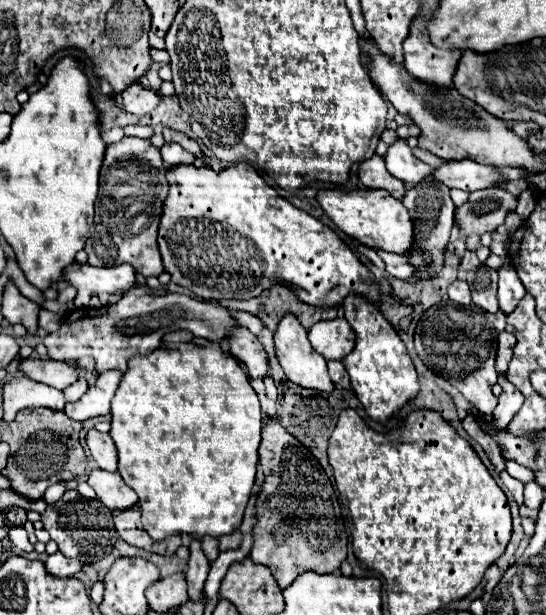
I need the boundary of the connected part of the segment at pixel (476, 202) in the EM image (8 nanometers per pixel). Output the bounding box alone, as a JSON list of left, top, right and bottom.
[455,188,517,236]

